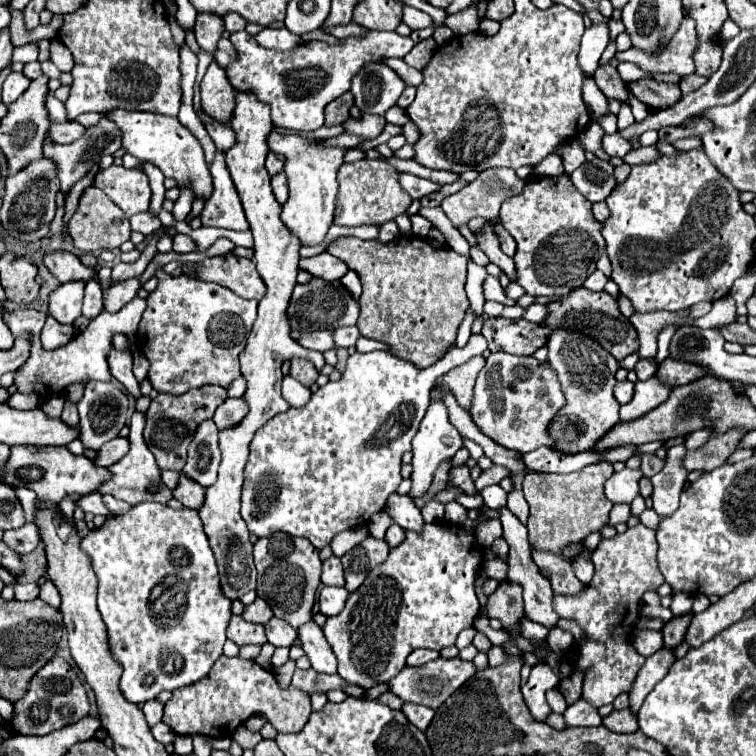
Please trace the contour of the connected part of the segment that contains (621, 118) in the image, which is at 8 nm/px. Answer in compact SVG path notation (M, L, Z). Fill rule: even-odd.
M620 101L620 105L622 107L620 107L620 113L618 113L618 129L624 129L624 127L634 123L634 115L632 115L632 109L630 109L628 103Z

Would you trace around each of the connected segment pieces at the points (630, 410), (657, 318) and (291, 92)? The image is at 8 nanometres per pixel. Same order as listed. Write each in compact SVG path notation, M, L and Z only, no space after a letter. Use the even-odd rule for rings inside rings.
M652 377L648 381L638 381L634 399L620 407L620 421L626 423L626 421L644 417L648 411L662 405L668 399L668 393L670 393L670 389L664 387L656 377Z
M656 311L656 313L634 313L630 317L632 325L636 327L638 331L638 339L640 339L640 359L646 359L646 357L654 357L656 355L656 339L660 335L660 331L668 325L692 325L694 319L692 317L686 317L684 315L686 311Z
M236 31L230 35L230 41L234 43L238 51L238 61L226 67L228 79L234 85L236 91L250 91L256 93L256 97L264 103L270 103L272 109L272 123L276 127L288 127L296 131L314 131L324 125L324 107L344 95L350 89L350 79L358 73L358 69L370 61L382 61L384 57L404 57L414 47L414 41L410 37L402 37L396 31L370 31L366 37L350 37L342 39L338 45L328 45L324 41L310 41L300 45L298 49L290 51L274 51L260 47L252 35L246 31Z

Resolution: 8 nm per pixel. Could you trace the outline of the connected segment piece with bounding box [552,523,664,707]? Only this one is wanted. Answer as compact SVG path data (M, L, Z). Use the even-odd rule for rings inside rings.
M638 523L630 527L622 535L614 535L612 539L602 539L592 555L592 563L596 567L594 579L582 587L576 595L554 595L554 611L562 619L576 621L582 627L582 641L574 639L574 655L570 657L570 665L574 671L584 673L582 699L592 703L594 707L602 707L612 703L620 693L630 691L634 677L644 665L646 657L640 655L632 645L634 621L638 621L640 601L646 591L656 591L664 577L658 569L656 561L656 531Z

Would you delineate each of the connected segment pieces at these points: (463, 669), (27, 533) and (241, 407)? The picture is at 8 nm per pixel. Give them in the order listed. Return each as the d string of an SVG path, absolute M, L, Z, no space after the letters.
M438 657L434 661L428 661L426 665L420 667L408 667L404 665L402 673L398 673L398 677L392 677L388 681L388 687L394 695L398 695L402 701L410 701L410 703L420 703L426 705L430 709L438 709L438 705L442 705L458 687L462 687L474 673L476 673L476 665L472 661L462 661L460 657L454 659L444 659Z
M26 523L20 529L4 531L4 543L21 556L32 553L38 547L38 543L40 543L38 525Z
M226 399L214 413L214 421L218 425L218 429L226 429L232 427L236 423L240 423L240 419L246 415L246 403L242 399Z

